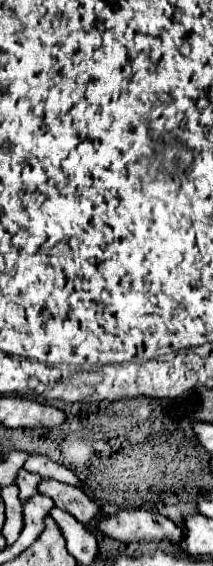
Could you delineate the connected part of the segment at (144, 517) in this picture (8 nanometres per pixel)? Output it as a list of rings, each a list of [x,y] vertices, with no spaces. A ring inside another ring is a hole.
[[[122,510],[96,522],[98,530],[120,542],[160,542],[166,540],[178,550],[182,528],[170,518],[146,510]]]

